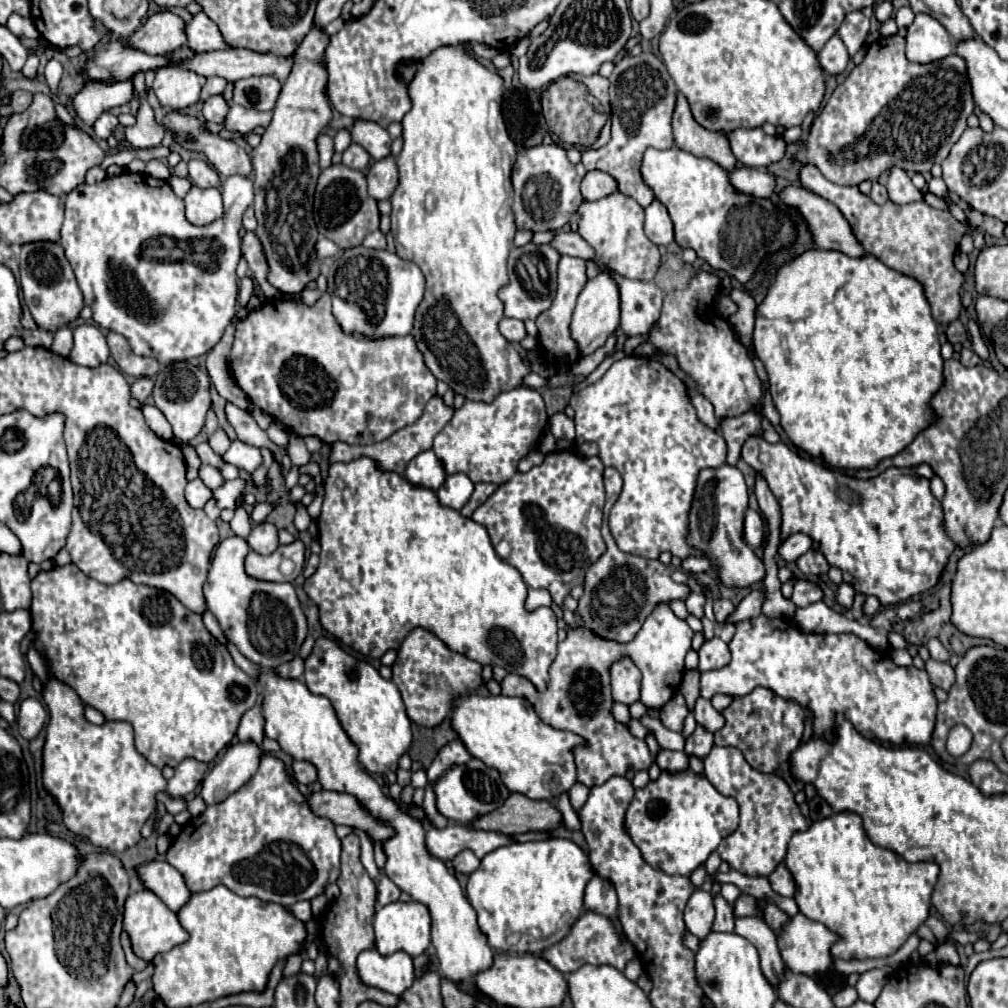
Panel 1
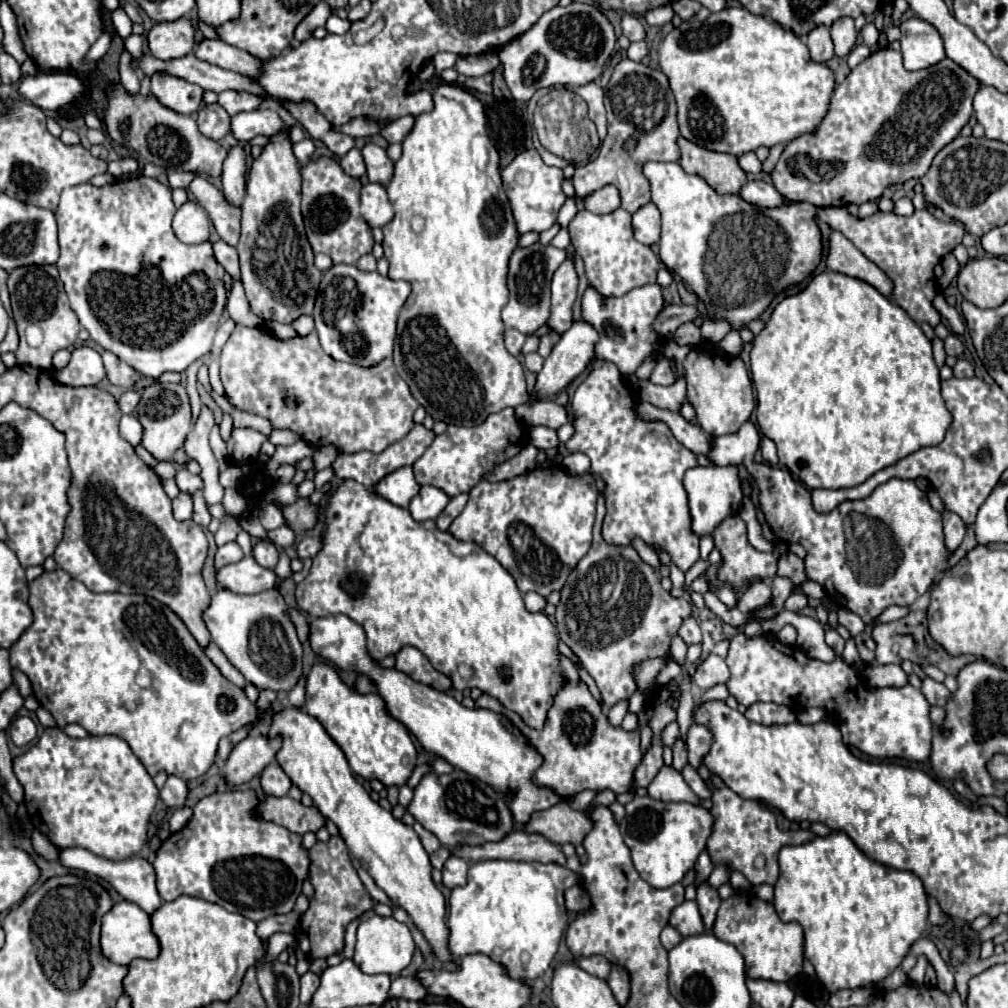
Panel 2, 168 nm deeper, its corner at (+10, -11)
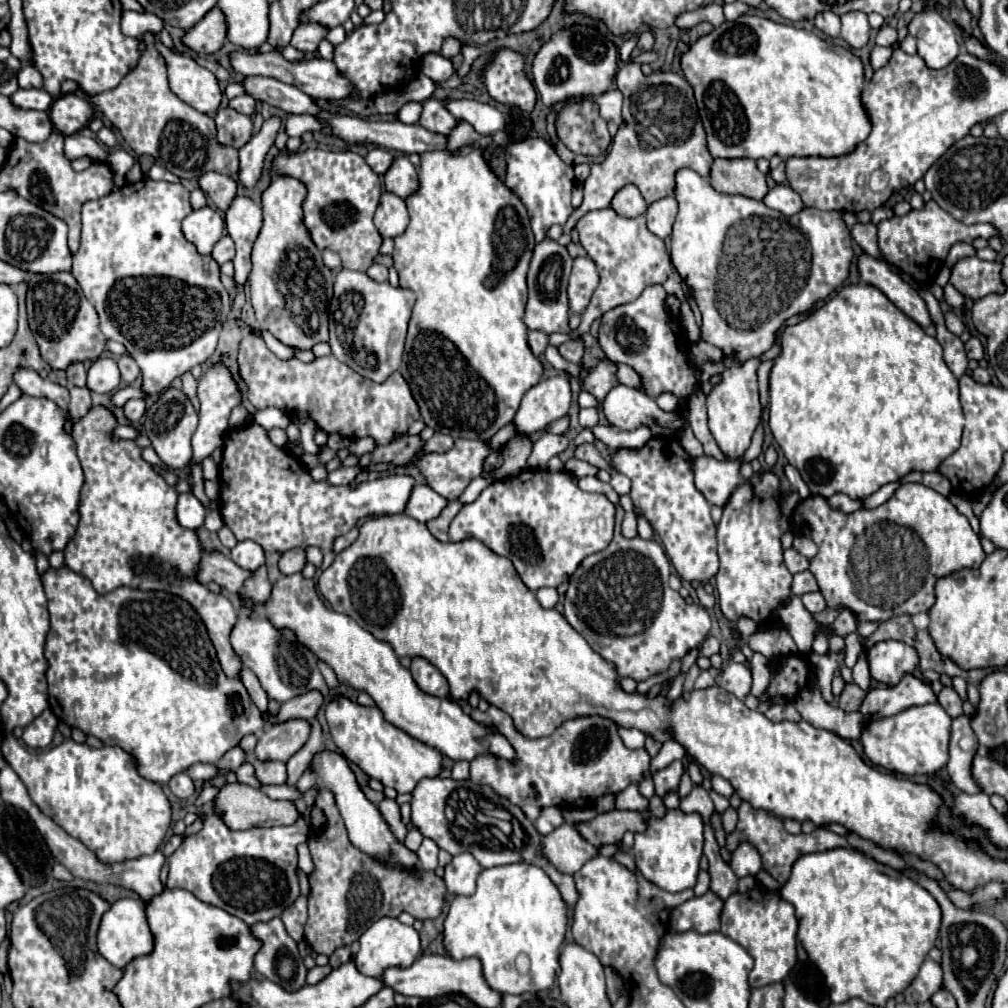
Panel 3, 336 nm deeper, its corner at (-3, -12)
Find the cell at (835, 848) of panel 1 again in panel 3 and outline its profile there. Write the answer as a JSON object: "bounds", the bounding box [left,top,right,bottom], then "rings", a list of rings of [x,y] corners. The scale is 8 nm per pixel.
{"bounds":[780,847,941,1007],"rings":[[[838,847],[798,857],[780,895],[796,909],[796,919],[800,923],[798,939],[810,961],[822,971],[832,1003],[846,1003],[860,997],[870,1005],[884,1007],[890,997],[902,993],[916,977],[924,957],[934,947],[941,925],[940,905],[922,885],[908,875],[888,871],[886,865],[858,849]]]}

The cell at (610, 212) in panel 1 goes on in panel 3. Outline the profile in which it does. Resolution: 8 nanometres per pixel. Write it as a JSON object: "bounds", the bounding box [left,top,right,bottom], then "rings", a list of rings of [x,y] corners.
{"bounds":[570,207,672,337],"rings":[[[606,207],[600,211],[586,213],[578,221],[576,231],[580,233],[580,245],[588,251],[590,259],[598,267],[600,285],[594,291],[586,313],[582,315],[580,327],[574,329],[570,337],[588,333],[592,321],[602,317],[602,313],[606,313],[612,307],[634,301],[648,285],[664,283],[672,273],[672,263],[670,263],[670,255],[666,253],[666,245],[662,239],[658,239],[648,231],[644,215],[626,219],[616,215],[610,207]]]}

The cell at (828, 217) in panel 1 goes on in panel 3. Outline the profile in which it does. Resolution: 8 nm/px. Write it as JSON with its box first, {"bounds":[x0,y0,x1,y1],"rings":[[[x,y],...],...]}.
{"bounds":[858,253,932,329],"rings":[[[862,253],[858,257],[858,273],[860,281],[878,287],[900,311],[904,311],[920,327],[926,329],[932,323],[924,299],[910,283],[906,283],[898,273],[894,273],[884,259],[876,259],[868,253]]]}

